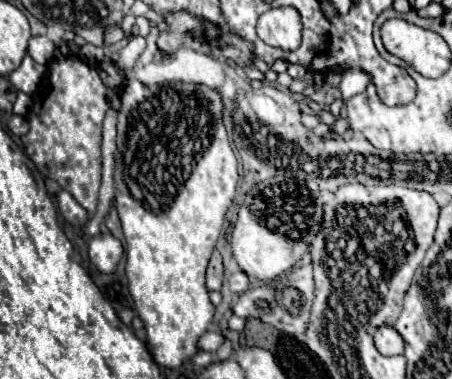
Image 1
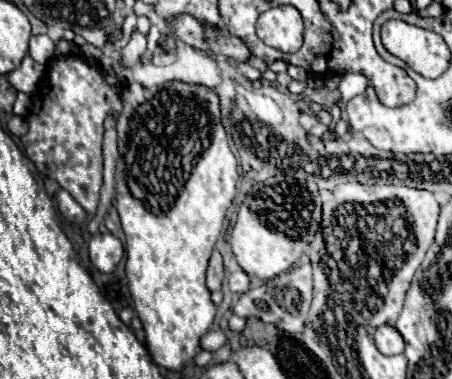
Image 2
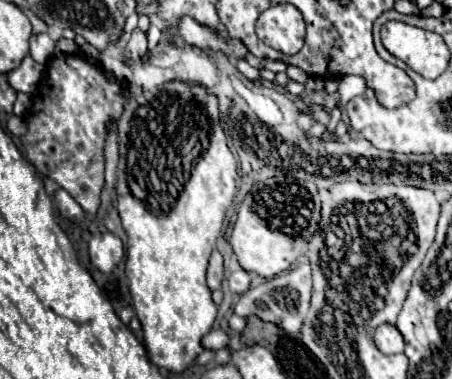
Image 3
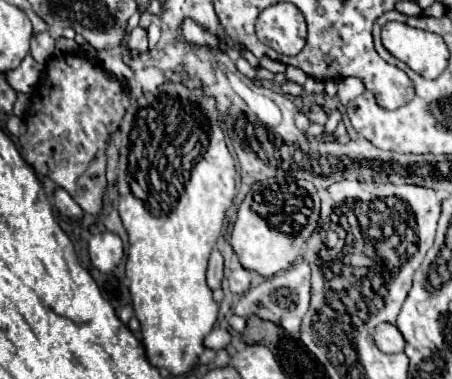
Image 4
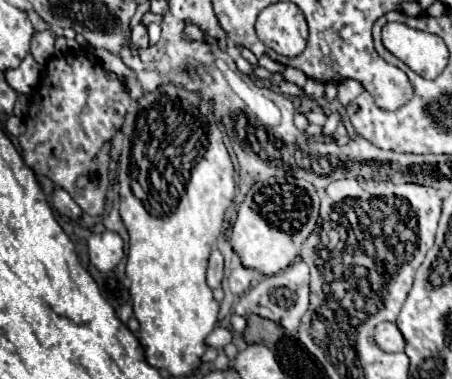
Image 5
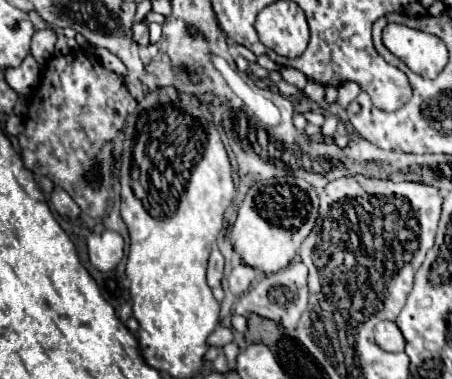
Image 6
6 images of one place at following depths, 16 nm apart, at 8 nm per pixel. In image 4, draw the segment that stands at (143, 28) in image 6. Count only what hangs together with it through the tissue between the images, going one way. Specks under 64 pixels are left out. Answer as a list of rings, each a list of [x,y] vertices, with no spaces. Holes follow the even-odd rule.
[[[134,28],[130,34],[130,42],[128,42],[128,52],[132,56],[132,52],[144,52],[148,48],[148,36],[142,28]]]

